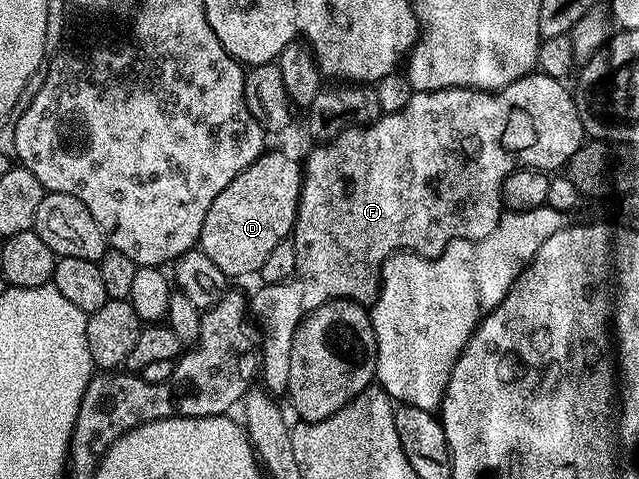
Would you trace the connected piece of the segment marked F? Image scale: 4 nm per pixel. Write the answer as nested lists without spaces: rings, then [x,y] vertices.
[[[537,70],[528,76],[521,76],[516,82],[492,92],[483,92],[481,88],[441,88],[431,92],[415,92],[413,98],[399,112],[387,112],[372,124],[361,128],[355,126],[338,133],[333,140],[318,149],[304,160],[302,193],[298,203],[298,217],[294,223],[292,239],[296,250],[294,274],[283,284],[262,284],[259,292],[249,297],[248,312],[258,323],[258,332],[262,335],[262,380],[265,391],[270,394],[286,392],[288,386],[288,366],[292,366],[292,342],[305,316],[309,316],[329,300],[352,300],[363,306],[369,305],[378,297],[378,285],[382,274],[382,264],[396,252],[415,252],[418,256],[436,257],[454,240],[483,240],[496,230],[498,220],[503,214],[502,187],[504,178],[518,168],[538,168],[547,174],[562,170],[569,165],[570,159],[580,150],[584,143],[584,129],[580,114],[574,105],[571,89],[565,88],[562,80],[545,76]]]

